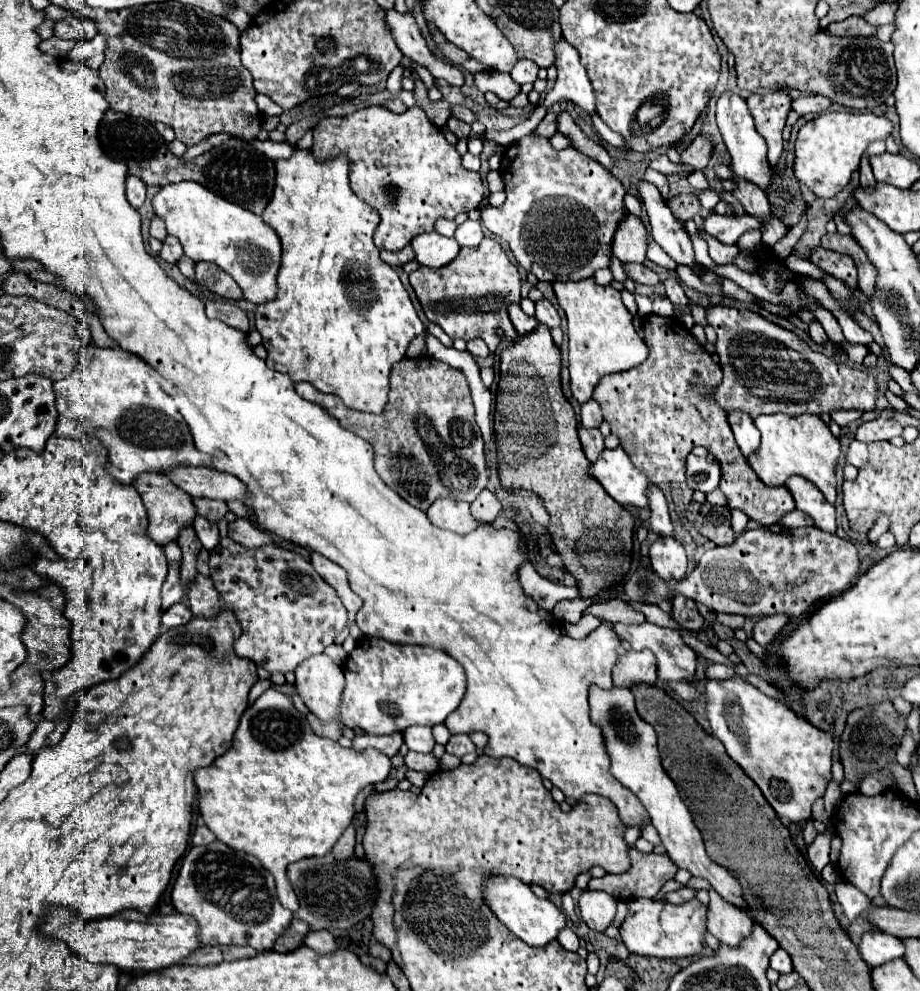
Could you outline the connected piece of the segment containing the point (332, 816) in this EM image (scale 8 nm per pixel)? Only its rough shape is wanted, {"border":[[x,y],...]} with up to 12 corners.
{"border":[[267,689],[193,773],[213,835],[299,902],[391,759],[317,737]]}

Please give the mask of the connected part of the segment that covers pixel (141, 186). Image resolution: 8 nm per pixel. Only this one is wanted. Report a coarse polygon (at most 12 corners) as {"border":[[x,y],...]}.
{"border":[[127,177],[127,201],[137,209],[145,201],[145,183]]}

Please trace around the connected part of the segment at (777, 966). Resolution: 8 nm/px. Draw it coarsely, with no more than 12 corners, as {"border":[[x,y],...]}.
{"border":[[785,949],[771,955],[771,967],[777,973],[793,971],[791,957]]}

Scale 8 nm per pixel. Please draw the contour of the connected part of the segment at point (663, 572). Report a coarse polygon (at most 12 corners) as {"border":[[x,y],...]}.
{"border":[[659,537],[649,547],[651,567],[663,581],[687,569],[683,545]]}

